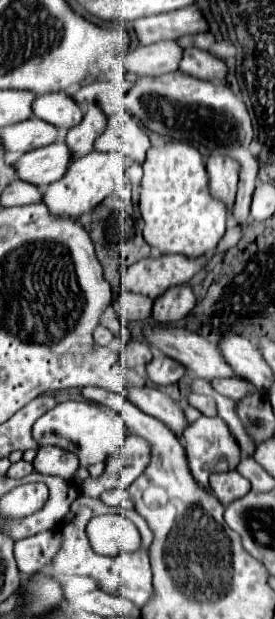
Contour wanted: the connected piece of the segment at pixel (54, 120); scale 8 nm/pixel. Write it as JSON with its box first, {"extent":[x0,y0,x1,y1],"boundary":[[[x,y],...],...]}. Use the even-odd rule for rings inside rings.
{"extent":[33,93,83,129],"boundary":[[[67,93],[37,95],[33,115],[55,125],[57,129],[71,129],[83,119],[79,105]]]}

